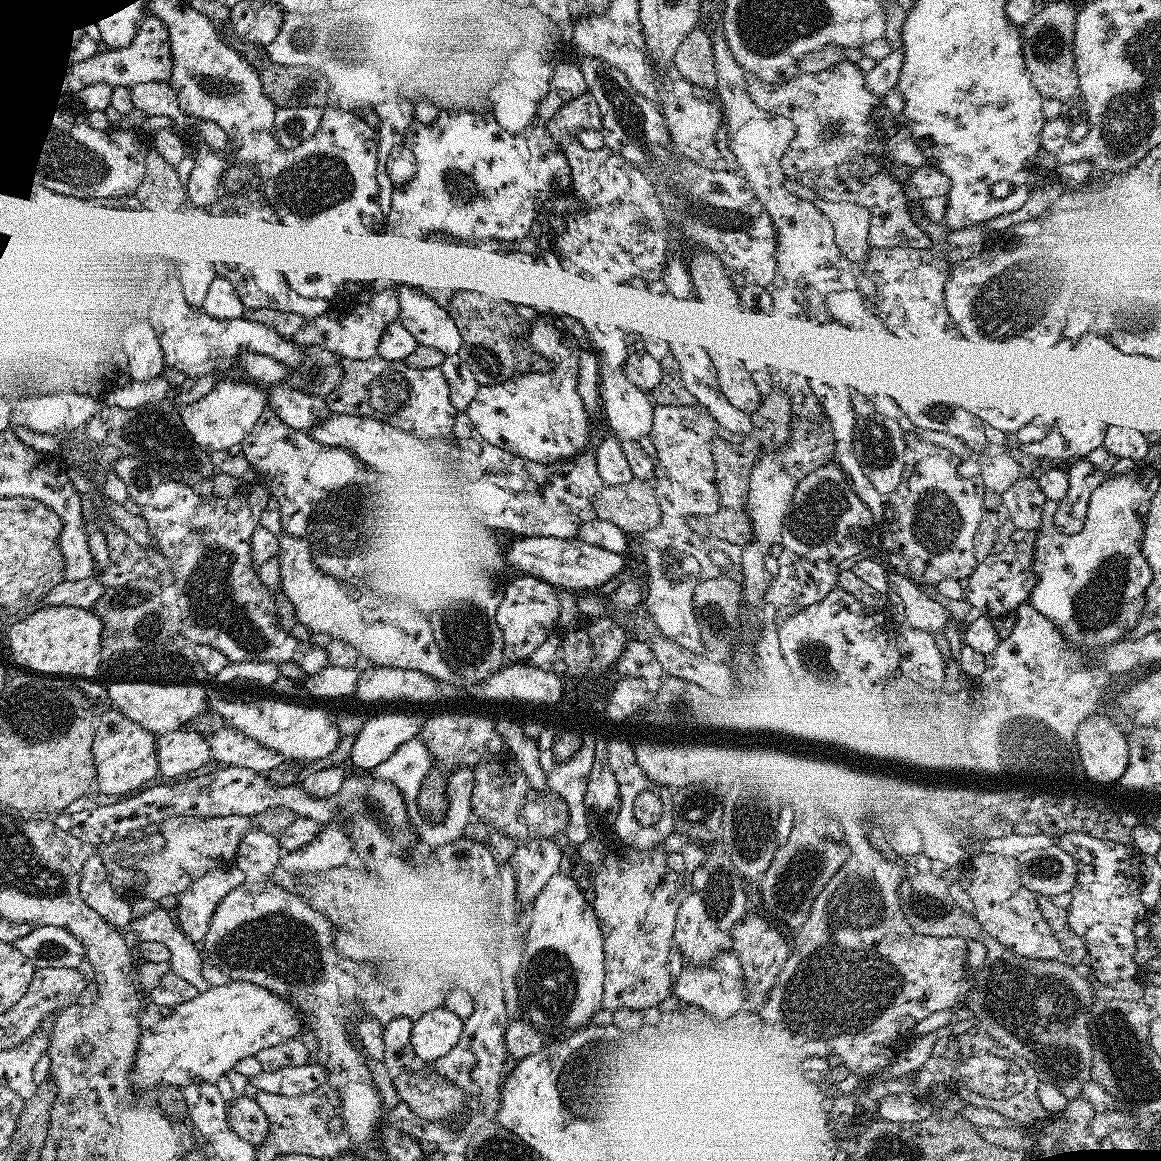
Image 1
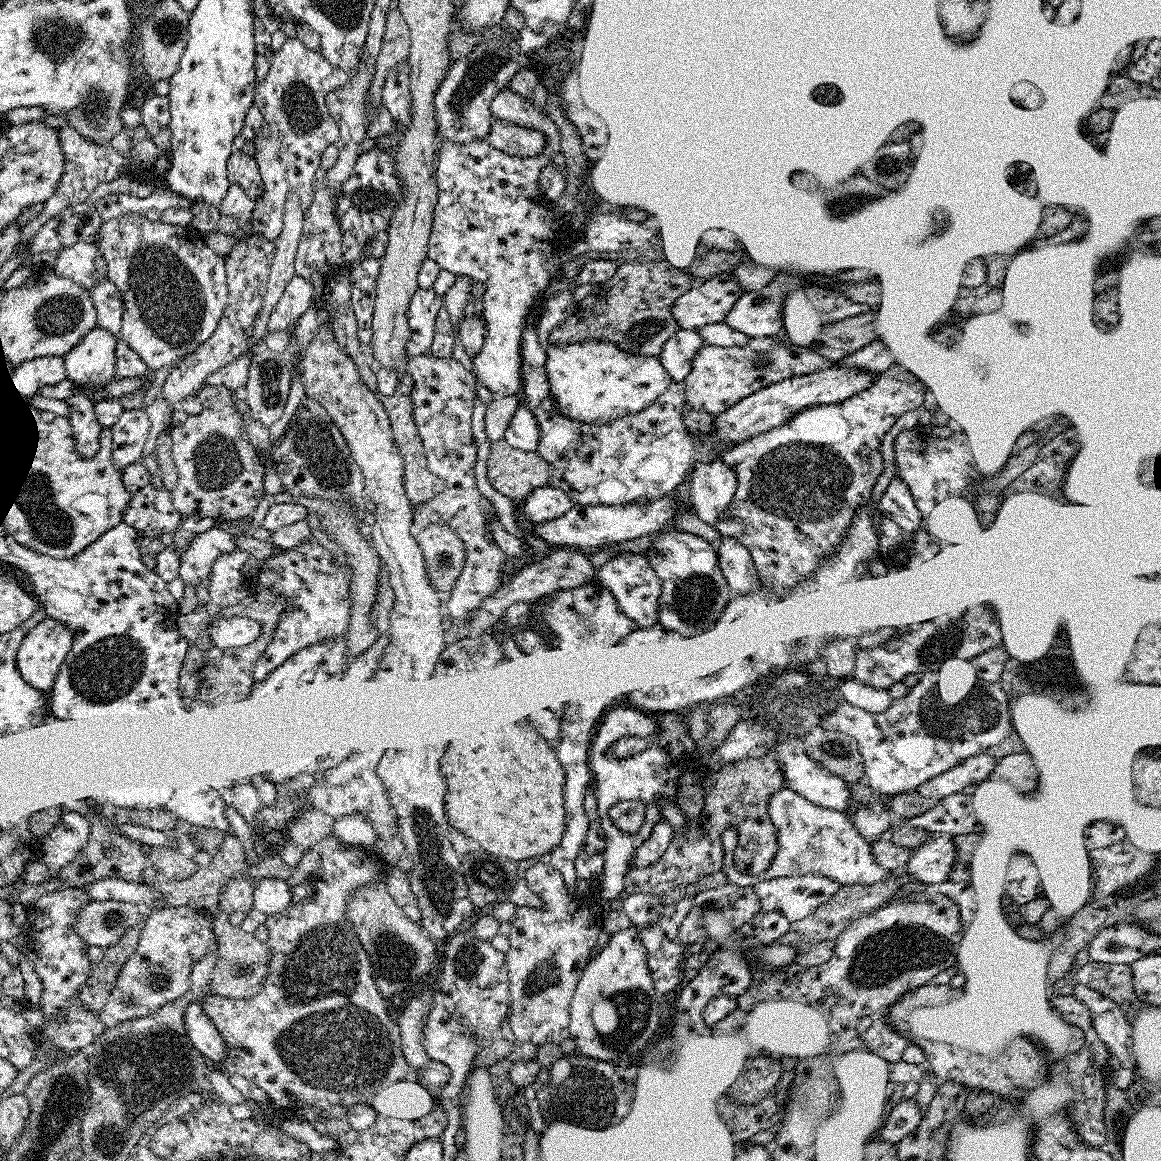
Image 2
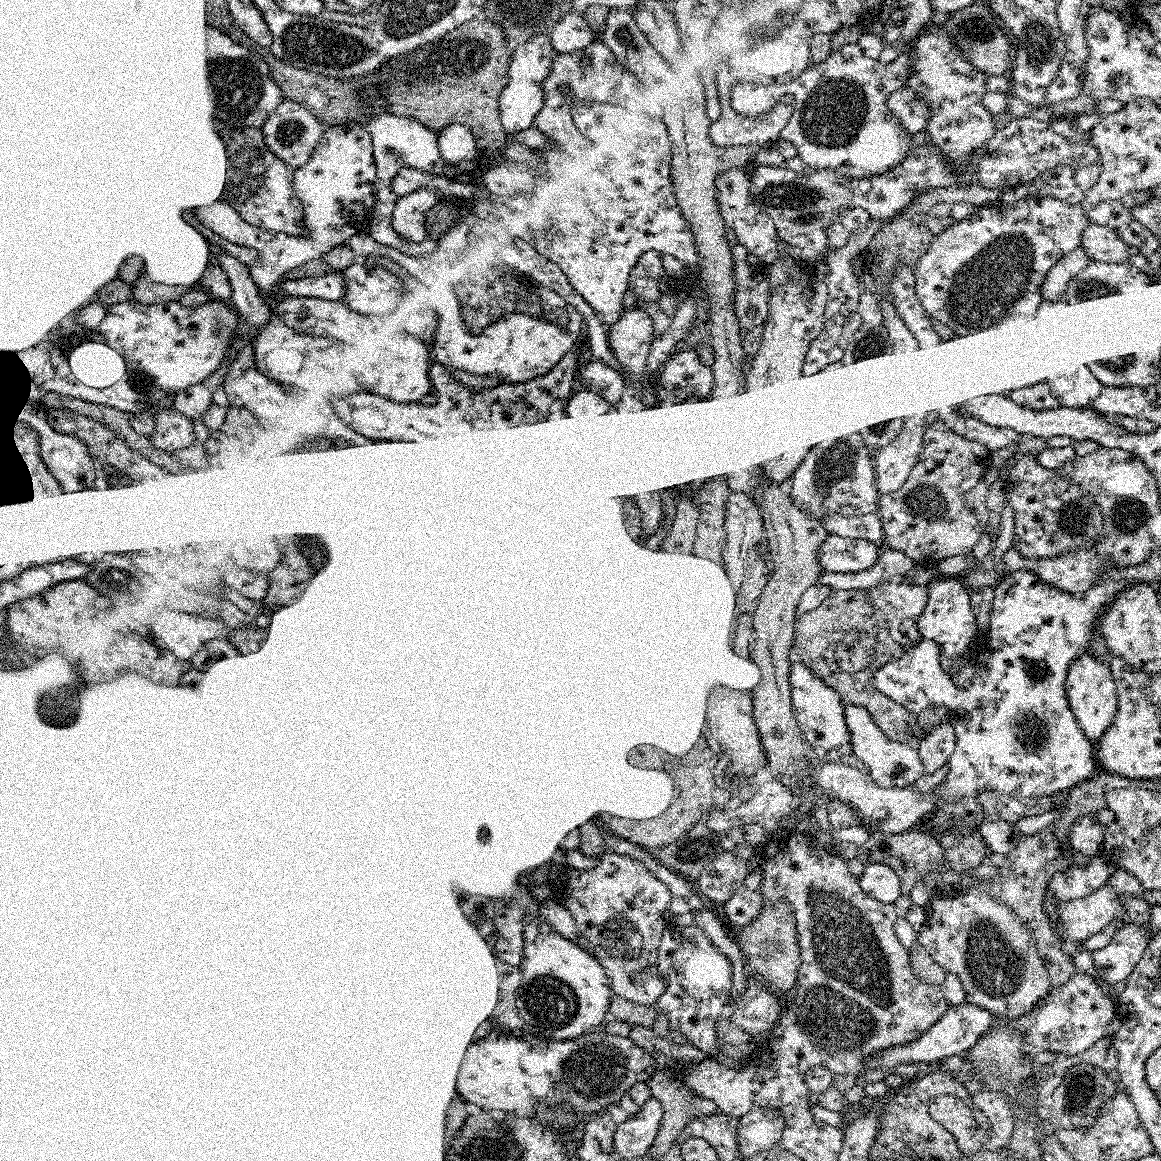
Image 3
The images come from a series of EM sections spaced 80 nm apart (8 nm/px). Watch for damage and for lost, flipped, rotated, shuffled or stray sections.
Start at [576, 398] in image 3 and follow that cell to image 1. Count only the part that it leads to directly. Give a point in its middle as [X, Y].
[613, 468]

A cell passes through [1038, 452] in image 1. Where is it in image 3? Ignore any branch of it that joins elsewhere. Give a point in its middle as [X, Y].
[1071, 385]

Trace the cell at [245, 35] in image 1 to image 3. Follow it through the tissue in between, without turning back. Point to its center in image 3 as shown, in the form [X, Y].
[241, 9]

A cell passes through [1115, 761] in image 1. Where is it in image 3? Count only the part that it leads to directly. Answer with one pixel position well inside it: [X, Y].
[1087, 686]

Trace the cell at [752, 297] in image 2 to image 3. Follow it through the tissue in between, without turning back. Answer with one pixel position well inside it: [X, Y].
[370, 289]

